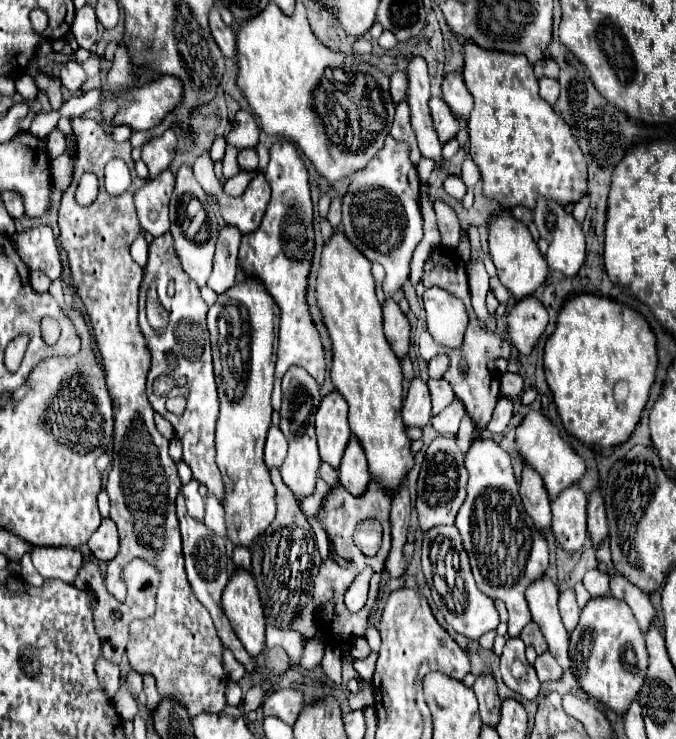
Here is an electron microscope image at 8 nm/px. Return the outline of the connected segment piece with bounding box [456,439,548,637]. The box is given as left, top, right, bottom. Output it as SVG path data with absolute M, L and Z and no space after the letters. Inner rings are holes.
M474 439L466 453L466 501L456 515L456 527L470 557L472 575L482 593L502 599L508 609L508 635L518 637L532 621L526 589L548 569L548 545L522 507L510 455L492 439Z

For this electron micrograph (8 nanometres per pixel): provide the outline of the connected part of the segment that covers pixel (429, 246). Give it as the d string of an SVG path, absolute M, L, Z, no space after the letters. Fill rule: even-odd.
M422 195L422 217L424 217L424 237L420 241L420 245L414 251L412 257L412 271L410 271L410 283L416 287L422 281L422 273L424 273L424 265L426 259L430 259L428 255L440 247L440 233L436 227L436 215L432 211L432 203L428 199L428 195Z

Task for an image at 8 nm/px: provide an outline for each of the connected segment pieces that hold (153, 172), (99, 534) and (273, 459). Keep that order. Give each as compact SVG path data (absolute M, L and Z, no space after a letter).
M168 129L164 135L152 139L142 147L142 161L148 165L150 177L156 177L170 167L176 157L176 147L178 135L174 133L174 129Z
M110 517L102 519L102 525L94 531L94 535L88 539L88 547L92 555L100 561L112 561L118 553L118 531Z
M272 425L268 431L268 439L266 439L266 451L264 451L264 459L266 465L272 467L280 467L280 463L284 463L284 455L286 455L288 443L284 433L280 431L278 425Z

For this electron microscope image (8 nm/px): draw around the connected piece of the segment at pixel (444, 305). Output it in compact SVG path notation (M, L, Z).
M428 287L424 291L424 309L428 331L432 333L436 343L458 347L468 323L464 305L460 305L458 299L448 295L444 289Z

